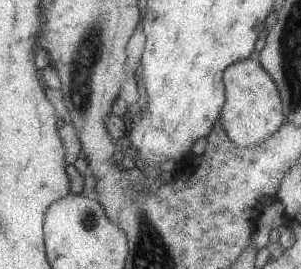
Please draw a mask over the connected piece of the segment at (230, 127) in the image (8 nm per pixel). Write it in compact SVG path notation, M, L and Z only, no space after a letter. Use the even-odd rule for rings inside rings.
M254 59L237 62L225 72L226 104L220 121L226 133L240 147L256 147L268 141L285 123L284 105L279 86Z

